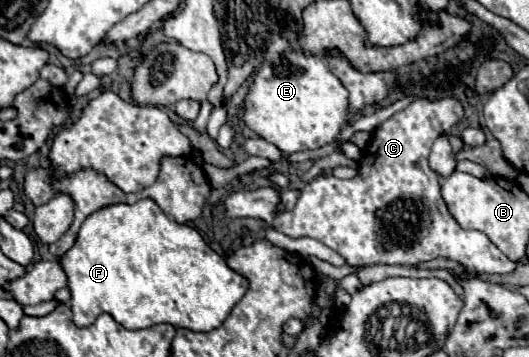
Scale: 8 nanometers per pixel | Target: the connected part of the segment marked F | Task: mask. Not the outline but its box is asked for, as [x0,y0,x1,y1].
[61,199,249,331]

